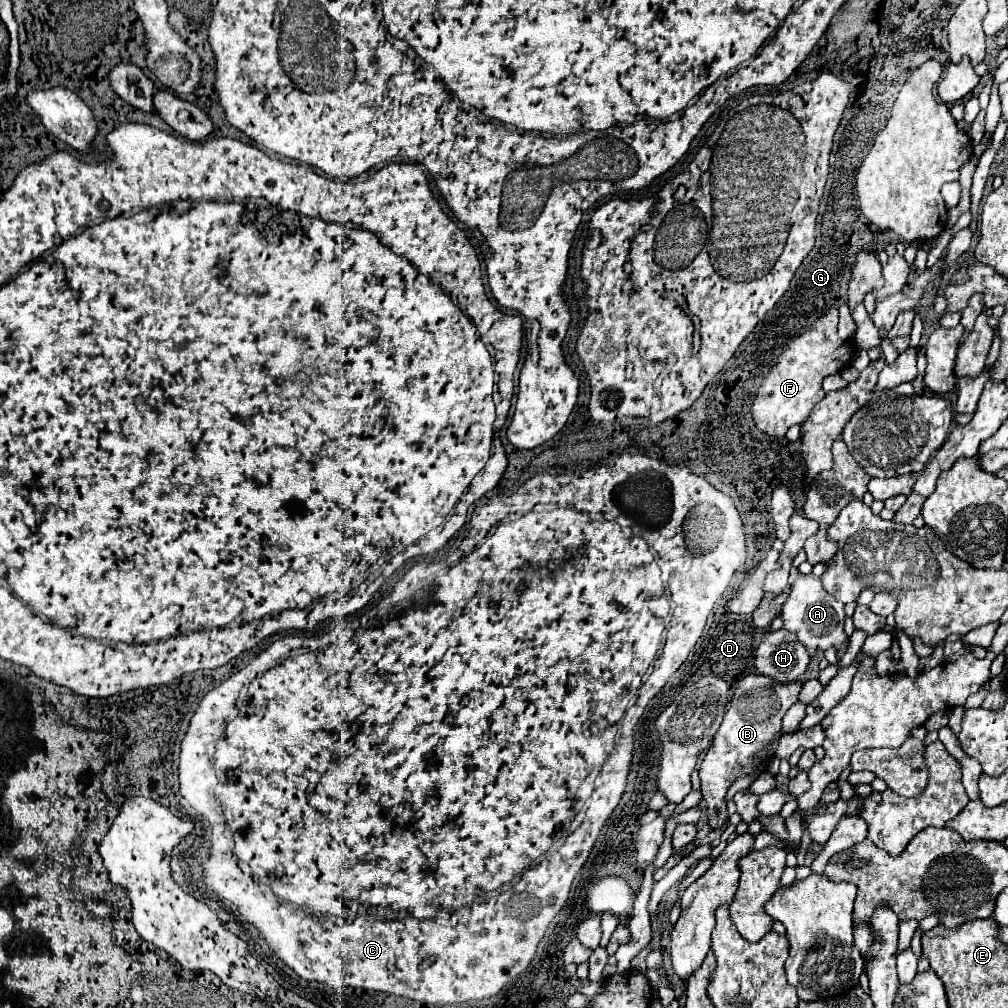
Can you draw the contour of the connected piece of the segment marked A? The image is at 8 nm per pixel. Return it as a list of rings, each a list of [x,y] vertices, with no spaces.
[[[799,574],[791,586],[791,594],[787,598],[787,602],[783,604],[781,610],[781,618],[783,618],[783,628],[797,634],[799,642],[803,642],[803,646],[807,650],[827,650],[827,648],[837,648],[841,650],[849,638],[843,630],[843,620],[845,620],[845,612],[843,612],[843,604],[835,598],[831,598],[831,594],[827,594],[827,590],[823,590],[821,578],[813,576],[813,574]]]

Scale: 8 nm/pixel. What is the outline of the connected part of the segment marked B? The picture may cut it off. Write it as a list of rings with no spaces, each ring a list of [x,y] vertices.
[[[749,674],[737,682],[733,698],[729,702],[729,710],[723,716],[721,728],[713,738],[711,748],[707,750],[701,768],[701,794],[707,802],[707,824],[717,830],[727,822],[727,790],[729,786],[743,778],[753,776],[755,772],[767,770],[769,760],[775,756],[779,746],[783,714],[797,702],[802,682],[779,684],[767,676]]]

